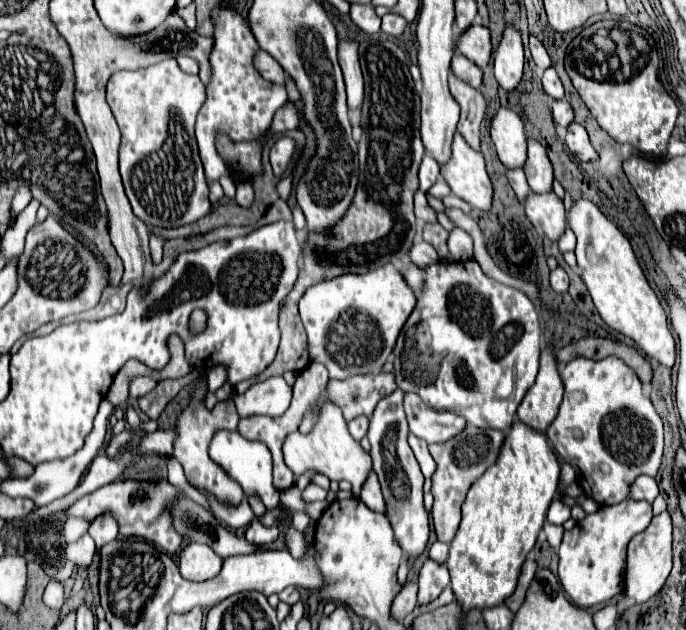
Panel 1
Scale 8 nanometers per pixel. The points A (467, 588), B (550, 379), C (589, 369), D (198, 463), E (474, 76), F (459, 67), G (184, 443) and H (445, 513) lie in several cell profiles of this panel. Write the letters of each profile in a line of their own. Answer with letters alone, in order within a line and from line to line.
A
B
C
D G
E F
H

